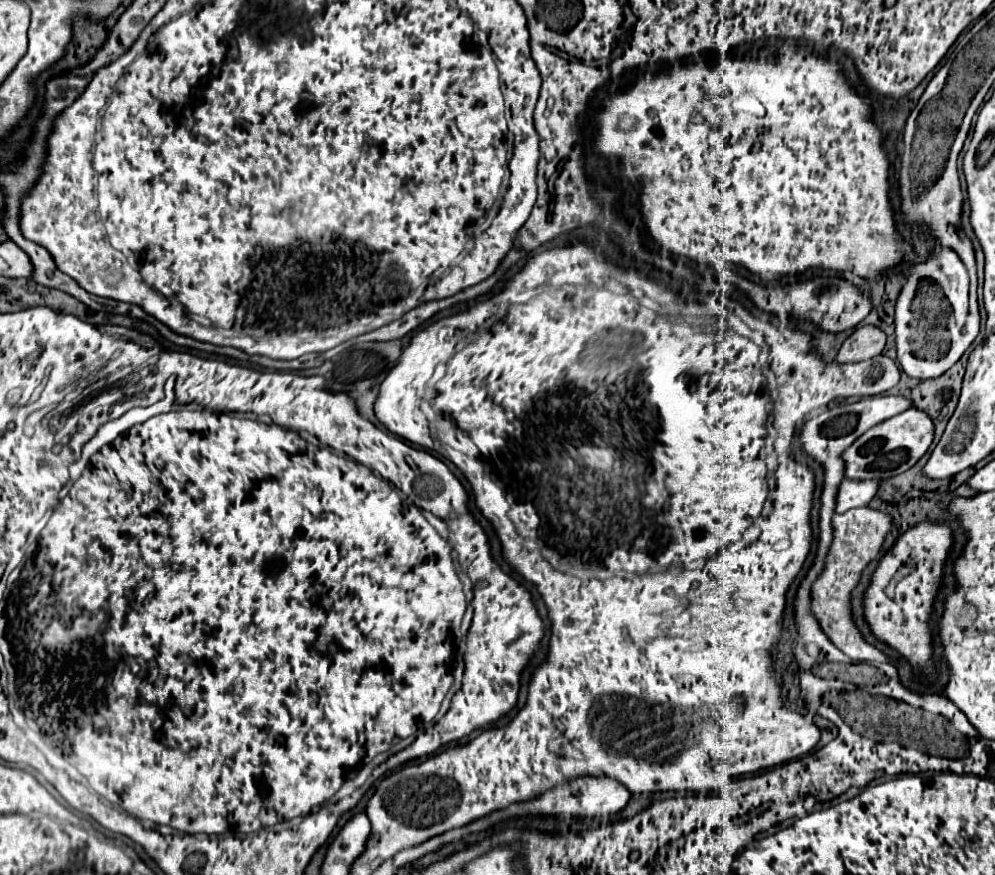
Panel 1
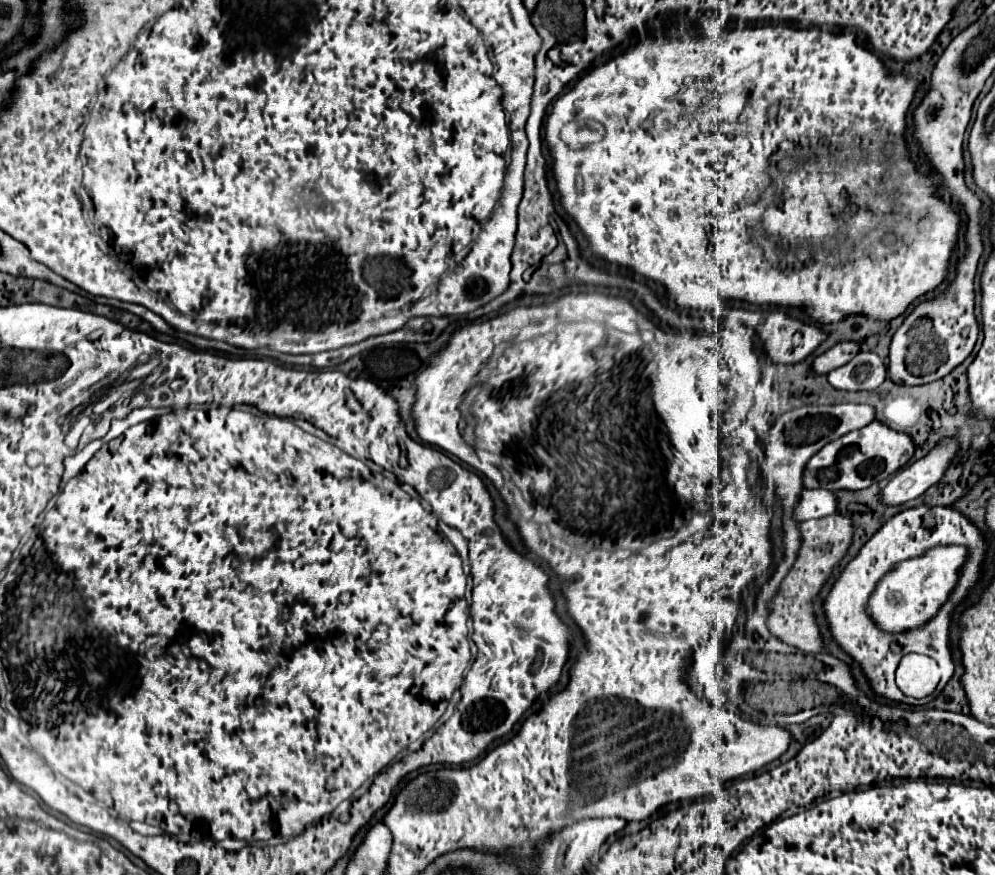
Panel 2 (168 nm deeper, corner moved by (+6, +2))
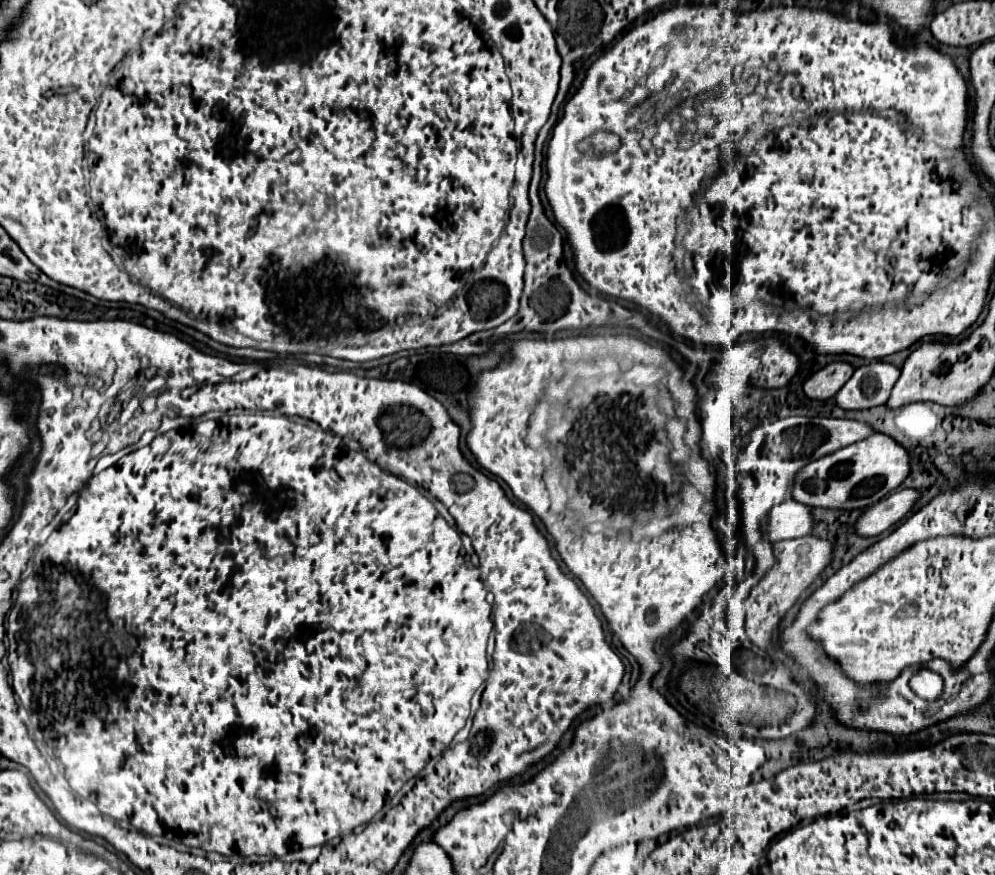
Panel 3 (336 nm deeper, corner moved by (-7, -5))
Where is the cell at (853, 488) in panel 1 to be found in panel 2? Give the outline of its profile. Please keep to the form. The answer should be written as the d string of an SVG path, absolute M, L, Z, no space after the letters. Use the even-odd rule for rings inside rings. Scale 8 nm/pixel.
M823 488L803 492L799 502L801 504L797 504L797 508L795 508L795 518L799 522L809 520L809 518L829 516L829 514L837 512L837 508L839 508L839 502L837 502L835 492L827 492Z

